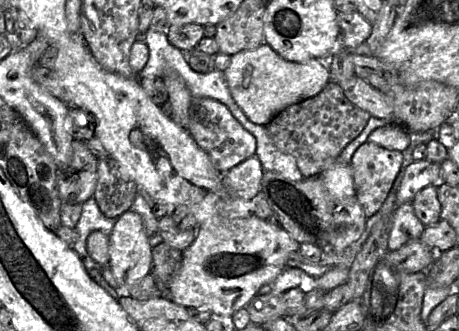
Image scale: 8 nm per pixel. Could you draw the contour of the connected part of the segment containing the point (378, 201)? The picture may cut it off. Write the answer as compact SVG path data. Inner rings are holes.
M370 141L355 152L351 167L356 197L367 218L376 214L387 199L401 170L403 153Z

